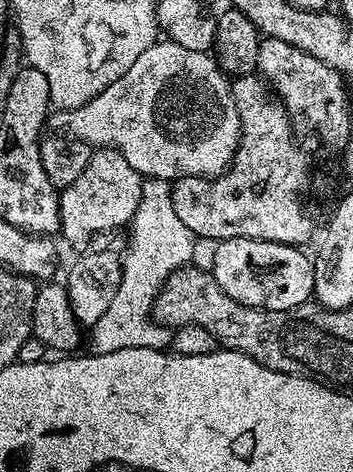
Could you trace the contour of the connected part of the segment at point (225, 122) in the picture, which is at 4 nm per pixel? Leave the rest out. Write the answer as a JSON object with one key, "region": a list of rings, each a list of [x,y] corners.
{"region":[[[165,38],[152,44],[147,50],[143,50],[143,54],[139,54],[139,58],[135,58],[135,66],[131,66],[131,70],[127,70],[127,74],[123,74],[115,82],[111,82],[111,86],[107,86],[98,96],[91,98],[83,106],[54,111],[51,116],[51,124],[57,127],[54,129],[64,130],[74,140],[80,140],[86,145],[93,144],[94,149],[118,148],[123,154],[123,158],[127,158],[127,162],[131,166],[135,166],[135,170],[142,178],[156,178],[172,182],[179,176],[218,176],[233,163],[233,155],[237,153],[237,144],[241,140],[241,123],[233,101],[235,92],[233,88],[229,89],[228,83],[230,84],[230,81],[209,52],[187,50],[187,46],[179,46]]]}

